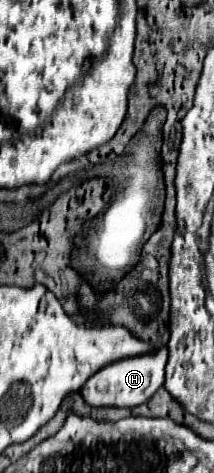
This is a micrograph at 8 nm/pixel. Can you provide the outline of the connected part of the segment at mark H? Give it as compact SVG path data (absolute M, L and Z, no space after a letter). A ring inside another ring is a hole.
M162 348L158 352L152 354L142 354L142 356L130 356L130 358L122 358L98 370L80 390L82 398L90 404L90 406L118 406L118 408L126 408L126 406L138 406L146 400L150 400L154 396L154 392L162 386L165 380L166 358L168 358L168 350Z

